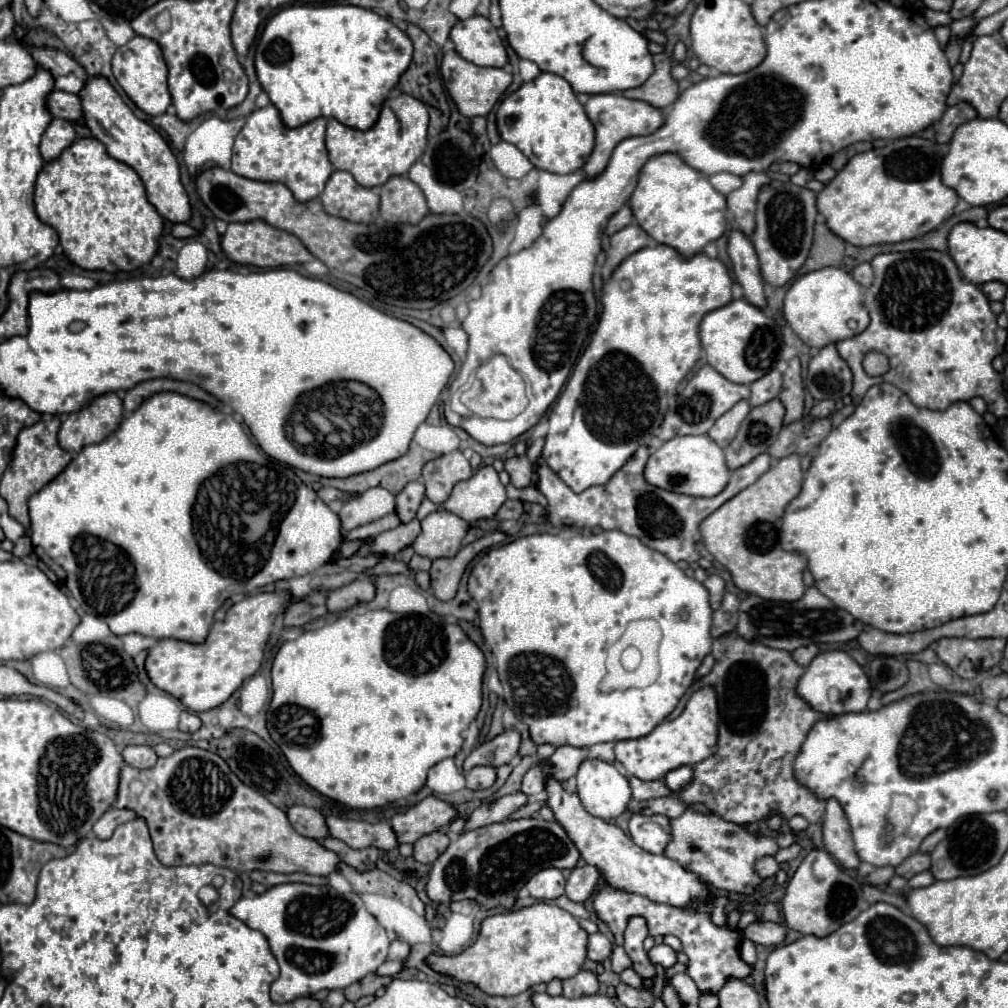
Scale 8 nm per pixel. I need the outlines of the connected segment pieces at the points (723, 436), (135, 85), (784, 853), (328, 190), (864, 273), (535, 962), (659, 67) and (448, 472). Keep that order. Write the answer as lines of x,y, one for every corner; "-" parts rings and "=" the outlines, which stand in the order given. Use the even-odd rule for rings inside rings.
739,401
733,409
729,409
725,415
721,415
715,425
711,427
711,431
703,433
703,435
708,435
709,437
719,445
719,447
727,447
731,443
731,439
737,435
739,431
739,425
741,421
747,417
749,413
749,403
747,401
=
135,35
129,43
117,47
113,55
113,75
127,97
147,115
161,115
171,105
171,95
167,91
167,65
161,47
153,39
=
793,843
791,847
781,849
781,851
775,855
775,859
777,859
779,863
783,863
783,861
791,861
791,859
795,859
799,853
801,853
801,845
799,845
799,843
=
333,171
319,199
329,215
353,223
369,225
379,215
379,195
373,189
359,187
347,171
=
861,263
861,265
857,265
851,275
853,275
853,279
855,279
857,283
861,283
863,287
869,287
869,285
873,283
873,269
871,269
871,263
=
551,903
487,917
477,941
461,955
431,955
429,965
459,981
473,983
489,995
519,995
537,983
551,979
569,979
577,975
587,959
587,931
565,909
=
665,53
653,55
655,61
655,71
653,75
639,87
623,91
625,97
629,99
643,99
647,103
655,103
655,107
669,107
677,95
679,87
677,81
671,77
671,59
=
461,451
441,455
423,467
423,479
427,489
425,495
435,505
443,505
449,499
453,485
469,479
471,475
473,475
471,465

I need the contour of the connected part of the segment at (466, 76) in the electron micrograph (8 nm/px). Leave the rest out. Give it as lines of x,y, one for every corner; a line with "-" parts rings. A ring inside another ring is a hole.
447,51
441,63
441,75
445,81
445,87
451,95
451,99
455,101
459,113
467,115
467,117
477,117
477,115
487,115
493,105
501,99
501,95
505,93
505,89
511,85
511,73
507,69
499,69
499,67
479,67
473,65
465,59
461,59
461,55
457,51

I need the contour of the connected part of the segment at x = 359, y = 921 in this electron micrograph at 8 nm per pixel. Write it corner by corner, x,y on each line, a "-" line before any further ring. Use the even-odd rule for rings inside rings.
283,883
267,889
263,895
257,897
241,897
235,907
231,909
231,915
247,923
251,929
261,931
271,945
273,955
277,957
277,963
281,967
279,979
271,985
271,999
289,1003
303,995
313,995
321,989
345,989
351,983
363,979
369,973
375,973
377,967
387,959
389,949
389,937
385,929
379,925
379,921
363,907
363,901
357,893
337,893
327,885
313,887
303,883
-
307,963
311,963
311,969
303,969

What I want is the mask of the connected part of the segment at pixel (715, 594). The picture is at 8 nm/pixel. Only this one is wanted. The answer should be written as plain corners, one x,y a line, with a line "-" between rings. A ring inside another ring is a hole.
709,575
703,583
709,591
709,601
711,601
711,607
713,609
719,609
721,607
721,601
723,601
723,595
725,595
725,581
719,577
719,575

